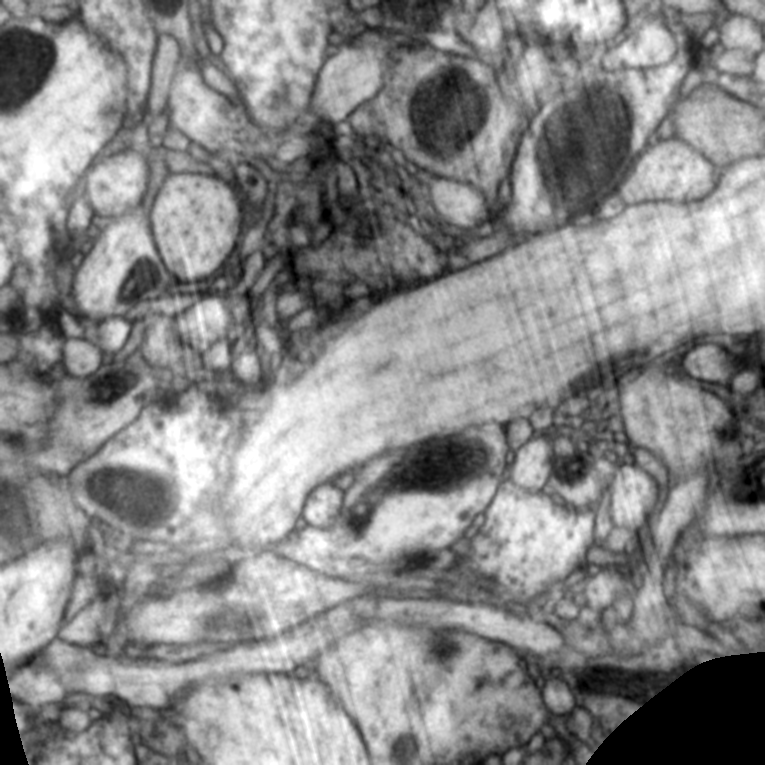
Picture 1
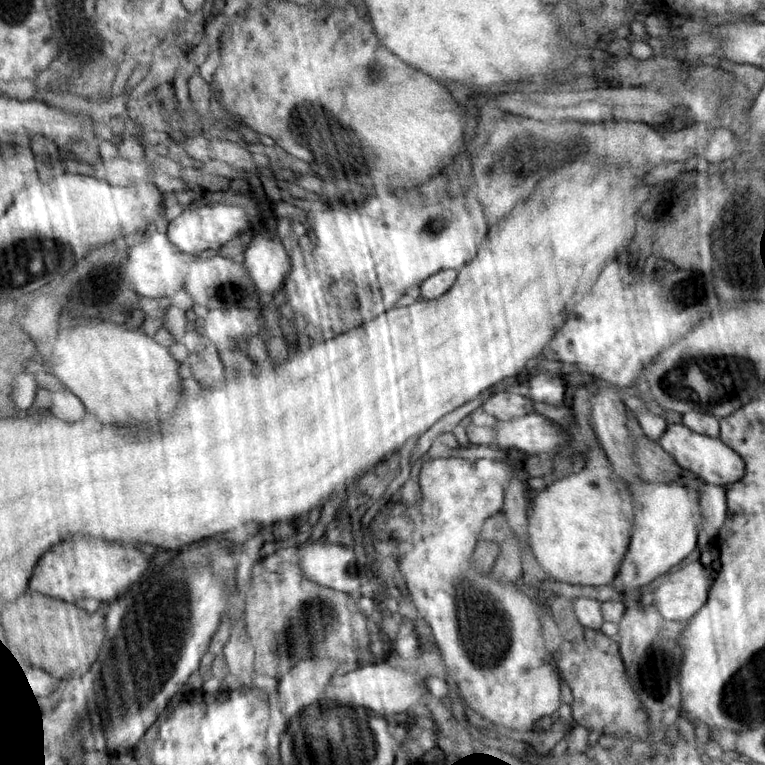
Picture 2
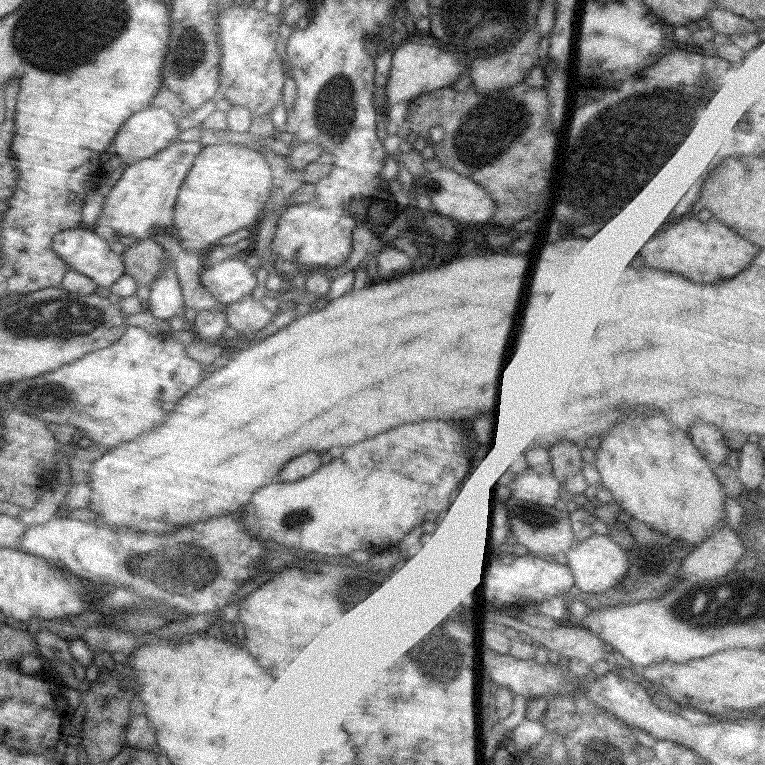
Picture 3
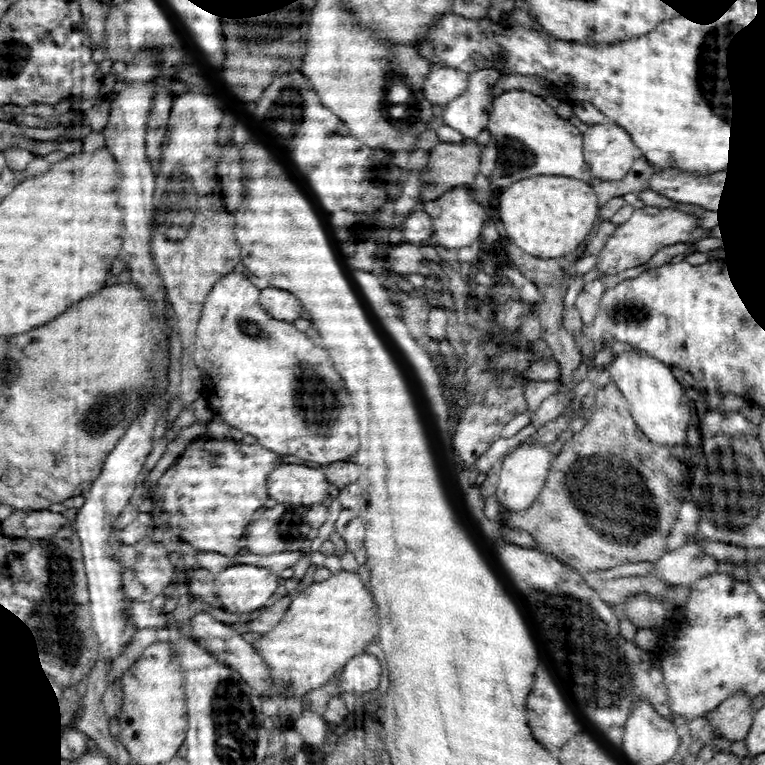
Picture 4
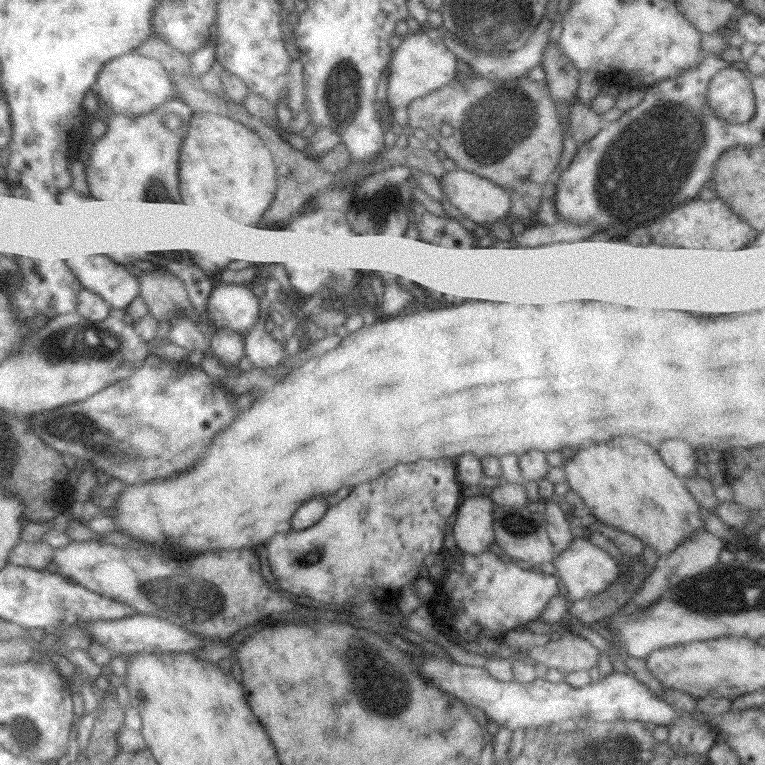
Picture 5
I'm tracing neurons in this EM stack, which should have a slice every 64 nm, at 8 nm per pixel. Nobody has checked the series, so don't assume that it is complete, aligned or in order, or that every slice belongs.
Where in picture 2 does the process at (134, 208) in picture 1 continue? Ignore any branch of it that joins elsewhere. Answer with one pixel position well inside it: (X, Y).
(678, 597)

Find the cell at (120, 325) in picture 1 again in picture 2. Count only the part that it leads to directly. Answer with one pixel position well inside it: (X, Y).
(715, 462)

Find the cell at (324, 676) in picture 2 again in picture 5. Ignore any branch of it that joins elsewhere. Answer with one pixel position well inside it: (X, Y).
(503, 68)

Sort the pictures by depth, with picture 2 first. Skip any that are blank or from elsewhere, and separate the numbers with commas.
2, 3, 5, 4, 1

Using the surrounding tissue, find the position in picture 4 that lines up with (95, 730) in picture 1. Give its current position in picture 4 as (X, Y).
(90, 66)

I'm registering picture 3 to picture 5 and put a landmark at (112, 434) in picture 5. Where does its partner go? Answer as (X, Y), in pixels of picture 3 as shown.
(97, 403)

